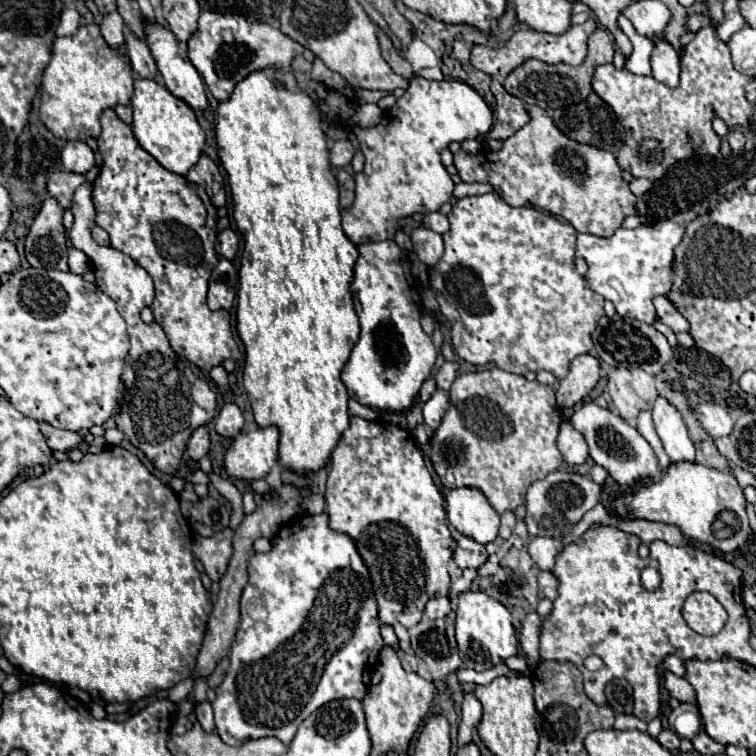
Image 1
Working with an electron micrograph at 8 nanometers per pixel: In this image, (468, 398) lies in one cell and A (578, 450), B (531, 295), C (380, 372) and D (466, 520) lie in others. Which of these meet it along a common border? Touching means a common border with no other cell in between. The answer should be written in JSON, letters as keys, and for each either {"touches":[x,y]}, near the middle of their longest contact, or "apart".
{"A":{"touches":[557,445]},"B":{"touches":[508,372]},"C":"apart","D":{"touches":[481,492]}}

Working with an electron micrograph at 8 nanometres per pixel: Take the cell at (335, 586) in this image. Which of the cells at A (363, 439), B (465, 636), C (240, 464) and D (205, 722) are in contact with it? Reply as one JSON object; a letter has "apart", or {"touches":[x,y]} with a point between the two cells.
{"A":{"touches":[361,560]},"B":"apart","C":"apart","D":{"touches":[213,717]}}

